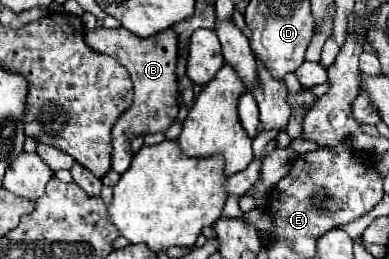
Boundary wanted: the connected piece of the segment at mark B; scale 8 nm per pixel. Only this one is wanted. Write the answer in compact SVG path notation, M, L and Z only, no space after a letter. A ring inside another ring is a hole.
M93 28L93 30L85 30L83 38L91 50L117 58L129 70L129 74L133 74L133 86L135 86L133 104L131 104L131 108L127 108L119 116L119 120L115 122L113 132L111 132L111 136L113 136L111 168L115 172L123 174L129 168L131 158L133 158L131 140L129 140L127 132L131 132L133 136L147 136L147 134L155 134L155 132L165 132L175 122L175 116L179 112L177 76L175 76L177 36L171 28L157 32L155 36L149 36L149 38L139 38L133 32L129 32L127 28L115 28L115 30Z

